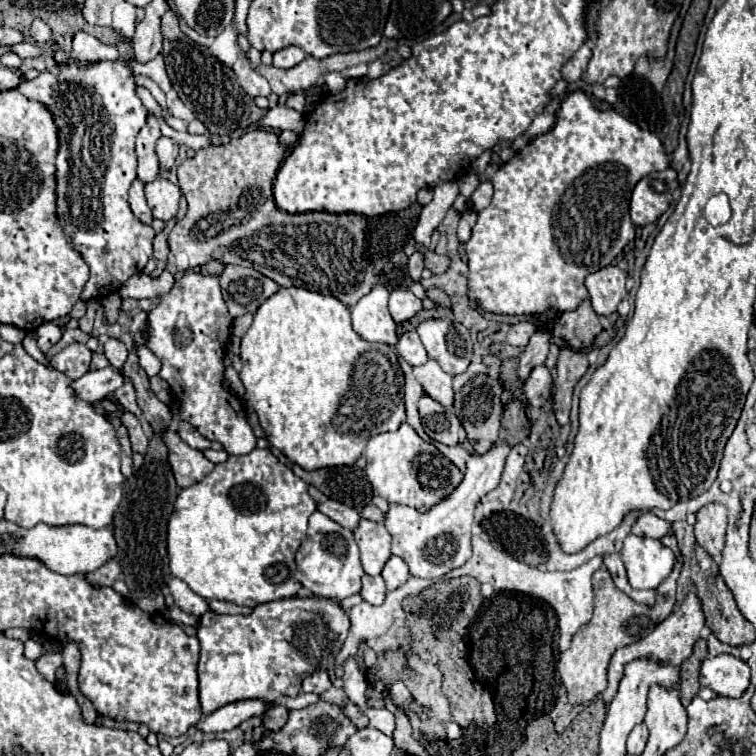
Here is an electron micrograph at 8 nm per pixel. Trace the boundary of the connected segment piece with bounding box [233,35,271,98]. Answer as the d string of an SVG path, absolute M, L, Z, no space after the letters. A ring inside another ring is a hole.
M238 35L237 41L241 49L237 62L233 64L237 82L241 84L241 88L243 88L251 98L257 98L257 96L269 96L269 94L271 94L269 82L267 82L257 70L253 70L253 68L251 68L251 62L247 60L247 53L250 49L247 37ZM245 60L247 60L247 62L245 62Z

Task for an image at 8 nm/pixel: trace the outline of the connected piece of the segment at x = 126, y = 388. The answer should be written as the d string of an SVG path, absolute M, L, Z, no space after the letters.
M125 380L125 384L123 384L121 388L117 388L113 394L115 394L117 400L125 406L127 412L131 412L131 414L135 414L135 416L141 416L141 408L139 408L137 402L135 402L135 388L133 388L133 384L131 384L129 380Z

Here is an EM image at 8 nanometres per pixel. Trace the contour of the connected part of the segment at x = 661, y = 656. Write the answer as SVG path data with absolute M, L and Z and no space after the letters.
M689 590L689 594L685 596L683 604L673 612L669 614L647 638L643 638L641 642L635 642L635 644L629 644L621 650L617 650L609 662L609 684L607 684L607 690L601 694L603 700L609 704L611 698L615 696L617 692L617 682L621 680L623 676L623 666L633 660L635 656L653 656L657 658L659 662L673 662L673 664L681 664L685 658L689 658L691 650L693 650L693 644L699 640L699 632L701 628L705 626L705 614L703 614L703 608L701 608L701 600L695 592Z

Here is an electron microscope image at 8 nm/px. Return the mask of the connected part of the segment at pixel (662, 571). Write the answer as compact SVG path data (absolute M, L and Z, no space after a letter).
M635 534L623 540L621 560L627 570L627 580L635 590L657 588L673 572L677 562L671 548L655 538L641 538Z

